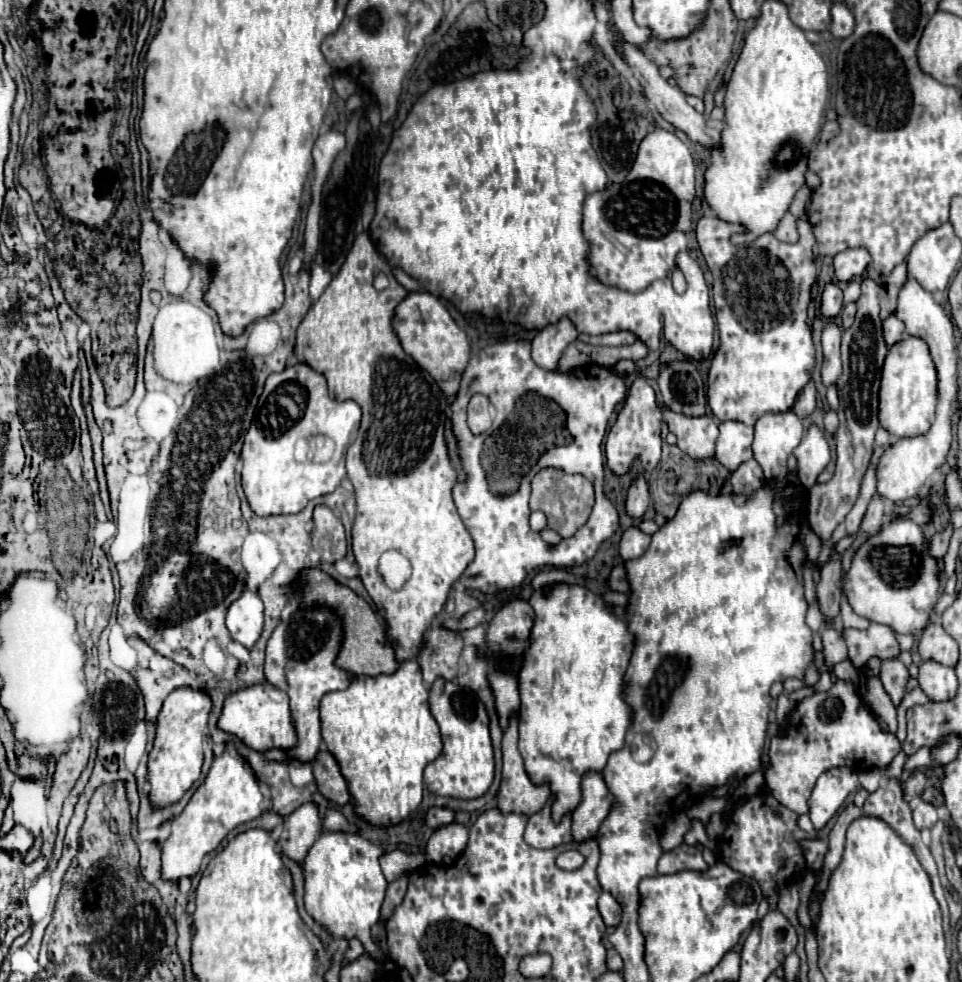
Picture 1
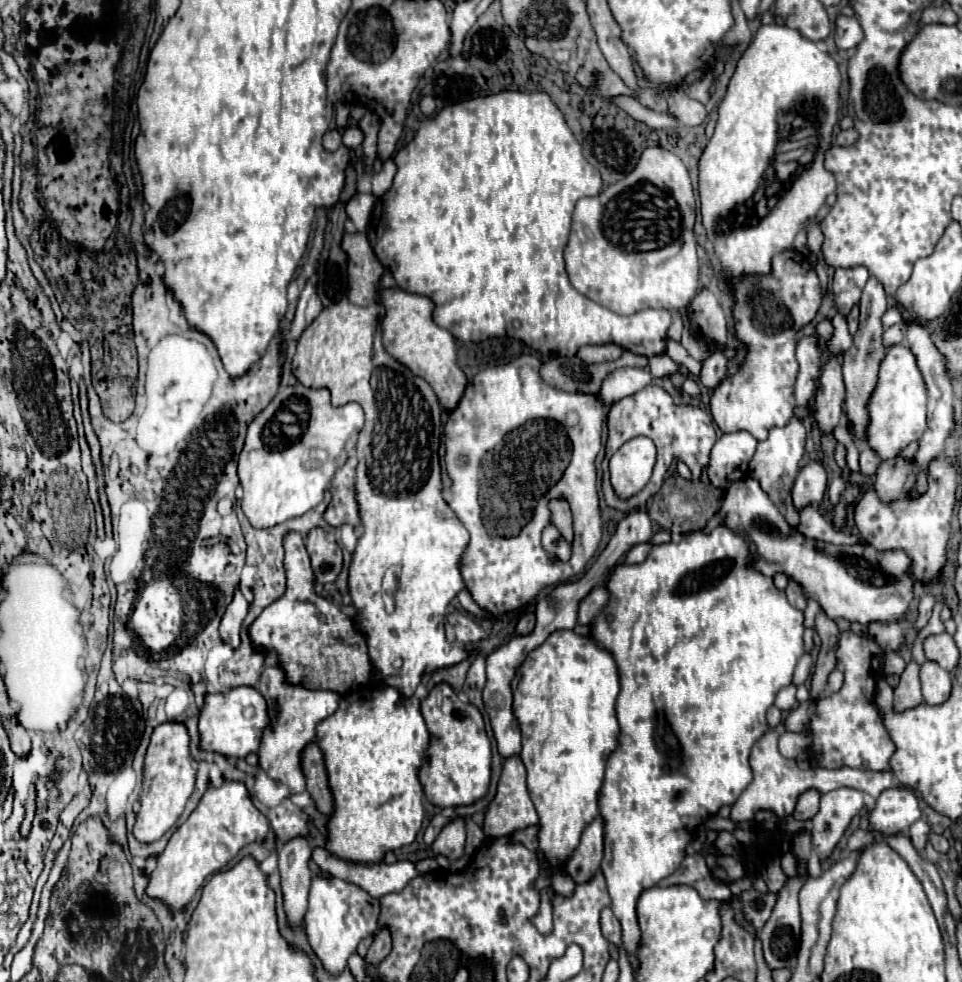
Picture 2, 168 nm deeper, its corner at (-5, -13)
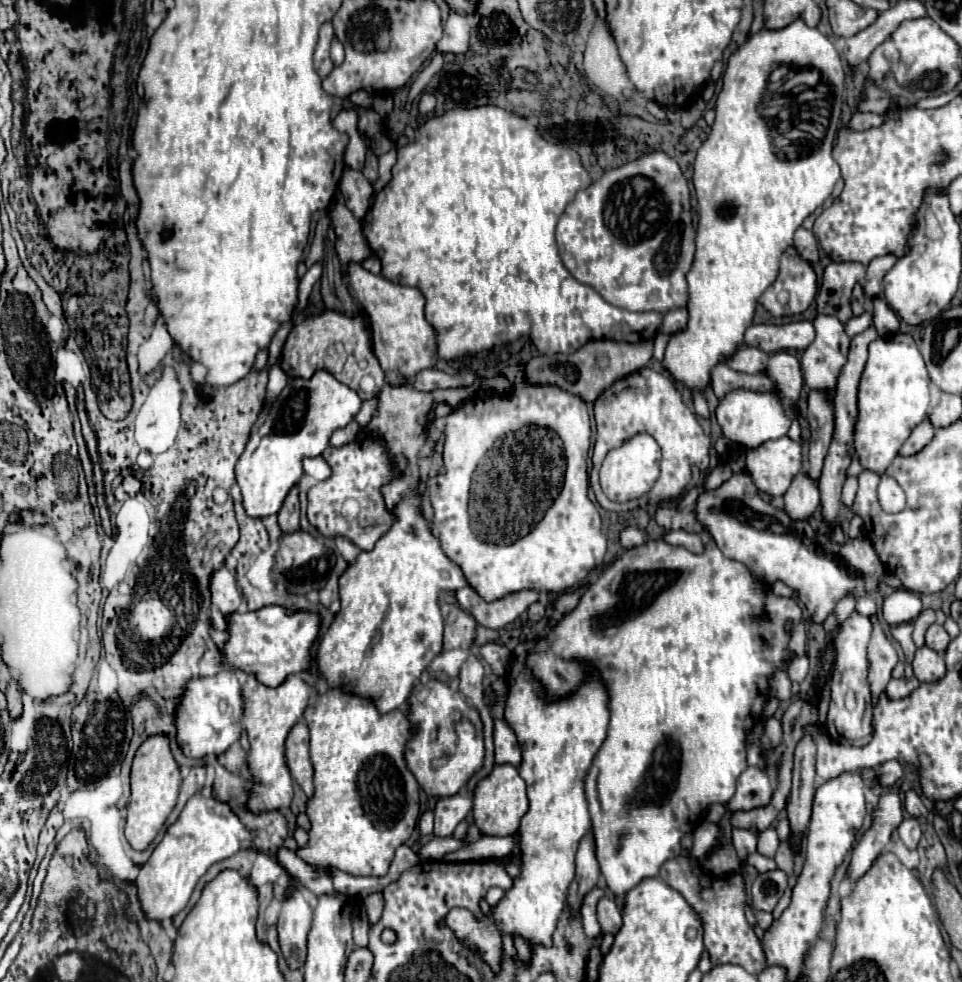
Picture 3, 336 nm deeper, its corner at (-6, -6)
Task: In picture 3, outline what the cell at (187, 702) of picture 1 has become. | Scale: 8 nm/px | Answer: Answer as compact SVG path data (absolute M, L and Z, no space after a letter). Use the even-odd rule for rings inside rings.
M150 736L146 742L140 744L132 762L130 788L132 788L132 796L128 802L124 832L134 850L146 850L150 842L156 838L162 824L166 822L168 814L172 812L178 798L178 790L180 790L180 768L170 754L166 736Z

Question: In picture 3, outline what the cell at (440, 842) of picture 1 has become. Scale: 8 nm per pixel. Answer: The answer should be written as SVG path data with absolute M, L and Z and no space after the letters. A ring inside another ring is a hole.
M454 794L440 798L434 808L434 836L452 836L454 828L472 810L472 798L464 794Z

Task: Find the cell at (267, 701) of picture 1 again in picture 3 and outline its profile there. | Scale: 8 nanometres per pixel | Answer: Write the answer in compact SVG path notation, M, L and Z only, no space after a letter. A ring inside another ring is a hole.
M218 672L214 676L192 678L184 686L184 694L180 704L176 706L172 720L176 724L176 742L184 756L188 758L204 758L222 754L232 742L240 738L242 732L242 692L234 672Z

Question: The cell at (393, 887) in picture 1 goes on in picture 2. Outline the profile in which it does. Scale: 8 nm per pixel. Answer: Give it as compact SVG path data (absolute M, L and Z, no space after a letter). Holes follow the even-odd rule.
M383 927L375 935L375 939L373 939L373 943L371 943L369 951L367 951L365 961L371 963L371 965L381 963L389 953L391 953L391 931L389 931L389 927Z

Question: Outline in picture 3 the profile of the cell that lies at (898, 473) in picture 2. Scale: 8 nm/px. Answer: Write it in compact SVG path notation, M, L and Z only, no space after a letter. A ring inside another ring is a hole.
M924 418L910 434L910 438L904 442L904 446L900 448L902 456L912 456L914 452L920 452L930 440L934 438L934 426L928 418Z

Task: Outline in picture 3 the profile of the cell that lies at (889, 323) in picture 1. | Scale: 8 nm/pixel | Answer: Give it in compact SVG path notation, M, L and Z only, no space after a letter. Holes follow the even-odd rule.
M872 296L872 306L874 306L874 328L878 330L880 336L894 336L898 332L898 316L890 310L886 300L882 296Z

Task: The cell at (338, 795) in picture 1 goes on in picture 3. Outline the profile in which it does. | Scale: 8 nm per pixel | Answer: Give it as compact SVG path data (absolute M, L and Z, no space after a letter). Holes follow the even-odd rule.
M304 722L294 724L294 728L290 730L288 738L286 738L286 764L288 770L292 774L292 778L300 784L300 788L306 792L306 796L314 794L314 784L312 784L312 776L314 776L314 768L310 762L310 750L308 750L308 728Z

